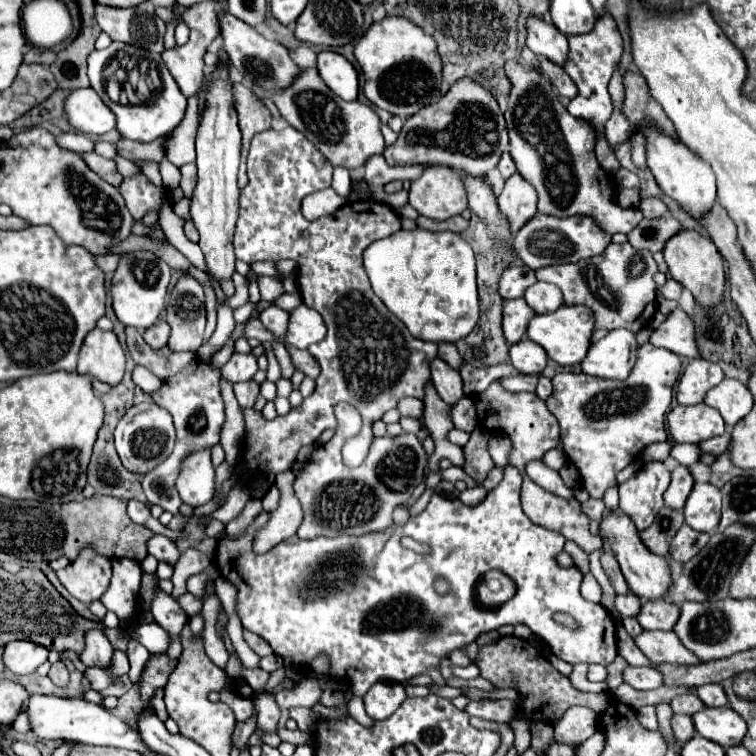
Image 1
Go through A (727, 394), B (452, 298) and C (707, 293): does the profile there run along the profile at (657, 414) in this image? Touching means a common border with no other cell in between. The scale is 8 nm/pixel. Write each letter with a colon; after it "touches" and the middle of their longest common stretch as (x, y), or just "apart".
A: apart
B: apart
C: apart

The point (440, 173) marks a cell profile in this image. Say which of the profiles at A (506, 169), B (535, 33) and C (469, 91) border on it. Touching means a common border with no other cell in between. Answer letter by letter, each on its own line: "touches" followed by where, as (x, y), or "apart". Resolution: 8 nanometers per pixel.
A: apart
B: apart
C: touches (446, 166)

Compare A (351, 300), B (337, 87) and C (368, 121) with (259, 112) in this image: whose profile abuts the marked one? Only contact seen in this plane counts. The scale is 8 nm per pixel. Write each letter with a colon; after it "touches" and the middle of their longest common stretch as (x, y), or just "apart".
A: touches (248, 153)
B: apart
C: touches (253, 94)

